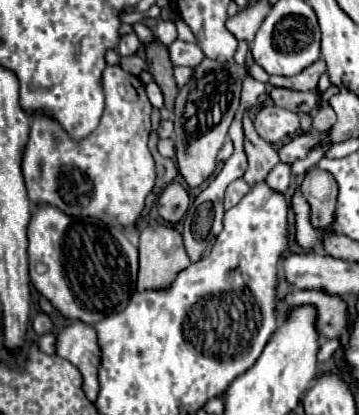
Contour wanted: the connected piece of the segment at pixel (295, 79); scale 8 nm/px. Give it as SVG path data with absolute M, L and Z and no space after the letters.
M316 60L316 64L304 68L304 72L296 76L270 76L272 86L282 86L282 88L292 88L292 90L316 90L318 78L326 72L324 60Z

